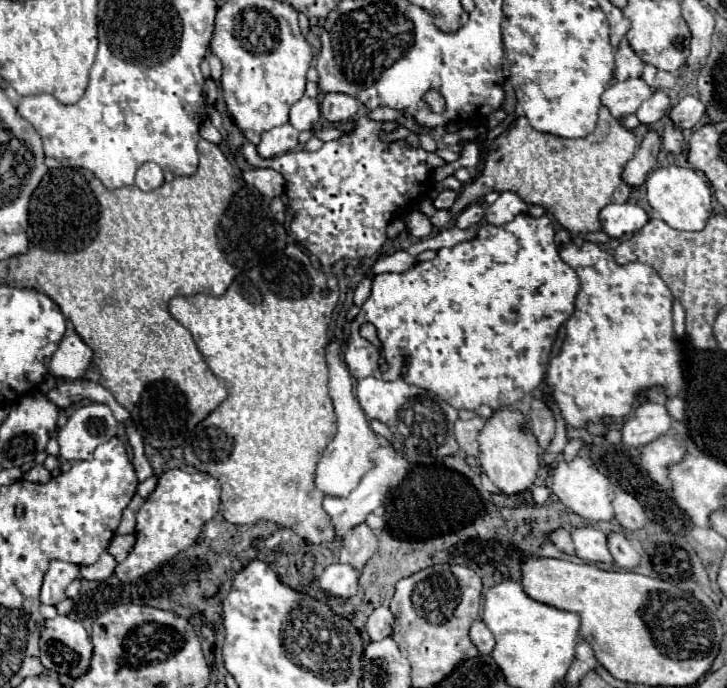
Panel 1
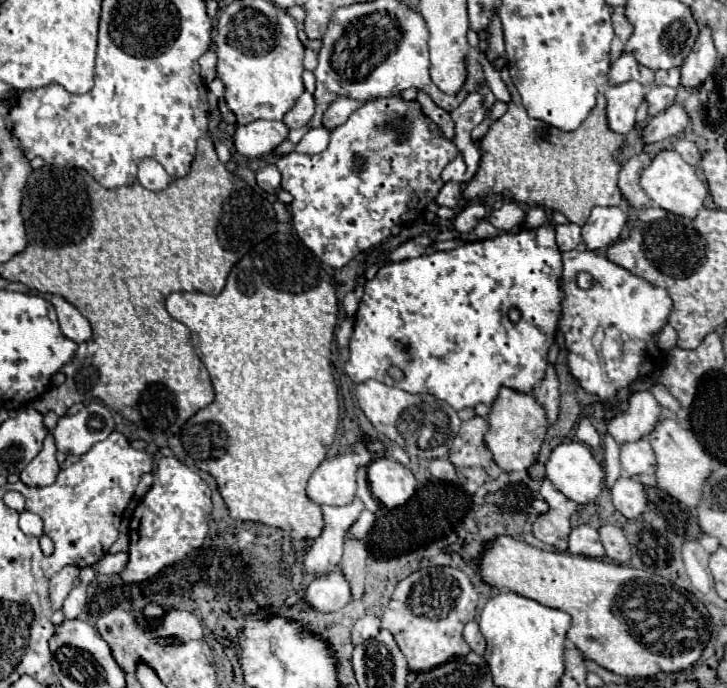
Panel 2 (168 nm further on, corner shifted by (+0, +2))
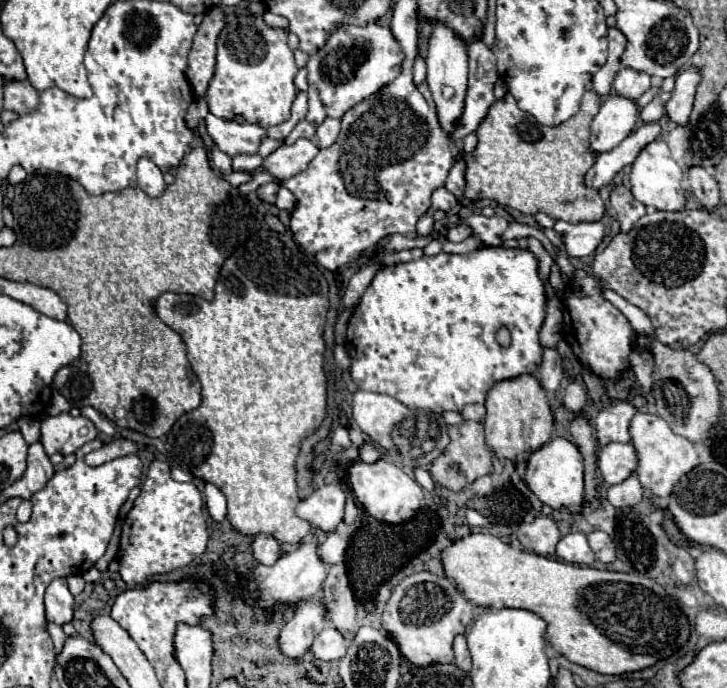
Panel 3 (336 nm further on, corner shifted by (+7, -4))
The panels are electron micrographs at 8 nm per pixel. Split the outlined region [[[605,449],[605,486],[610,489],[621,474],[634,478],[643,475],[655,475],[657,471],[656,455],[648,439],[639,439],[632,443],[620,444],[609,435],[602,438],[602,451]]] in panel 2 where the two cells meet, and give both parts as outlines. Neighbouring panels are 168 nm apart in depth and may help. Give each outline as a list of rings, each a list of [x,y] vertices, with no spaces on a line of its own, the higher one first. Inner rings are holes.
[[[607,432],[604,438],[602,438],[602,451],[604,449],[605,461],[602,459],[606,474],[604,483],[606,488],[610,489],[623,473],[620,465],[621,444],[617,443]]]
[[[648,439],[621,444],[620,465],[626,476],[655,475],[656,455]]]

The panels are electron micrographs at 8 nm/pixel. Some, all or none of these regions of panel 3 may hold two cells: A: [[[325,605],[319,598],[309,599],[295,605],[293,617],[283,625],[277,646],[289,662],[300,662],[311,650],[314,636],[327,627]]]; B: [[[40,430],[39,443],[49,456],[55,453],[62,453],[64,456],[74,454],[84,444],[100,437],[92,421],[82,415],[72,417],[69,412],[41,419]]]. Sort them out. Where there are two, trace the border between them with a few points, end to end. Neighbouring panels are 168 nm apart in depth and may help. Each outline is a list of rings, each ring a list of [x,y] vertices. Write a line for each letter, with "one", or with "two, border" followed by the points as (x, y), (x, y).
A: one
B: one

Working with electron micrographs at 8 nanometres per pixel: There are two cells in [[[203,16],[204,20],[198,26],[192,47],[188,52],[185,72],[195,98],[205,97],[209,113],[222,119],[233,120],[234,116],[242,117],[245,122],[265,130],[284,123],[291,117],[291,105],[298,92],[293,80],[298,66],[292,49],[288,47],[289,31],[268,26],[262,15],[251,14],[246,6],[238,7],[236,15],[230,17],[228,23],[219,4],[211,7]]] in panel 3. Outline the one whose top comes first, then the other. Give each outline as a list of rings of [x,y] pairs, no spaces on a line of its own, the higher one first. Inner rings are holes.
[[[219,4],[203,16],[188,52],[185,72],[195,98],[205,97],[216,66],[217,39],[226,26],[226,16]]]
[[[246,6],[238,7],[236,15],[228,19],[228,23],[217,39],[216,66],[205,93],[209,113],[229,120],[233,120],[234,116],[242,117],[245,122],[265,130],[284,123],[291,117],[291,105],[298,92],[293,80],[298,66],[292,49],[288,47],[288,32],[268,26],[262,15],[251,14]]]

